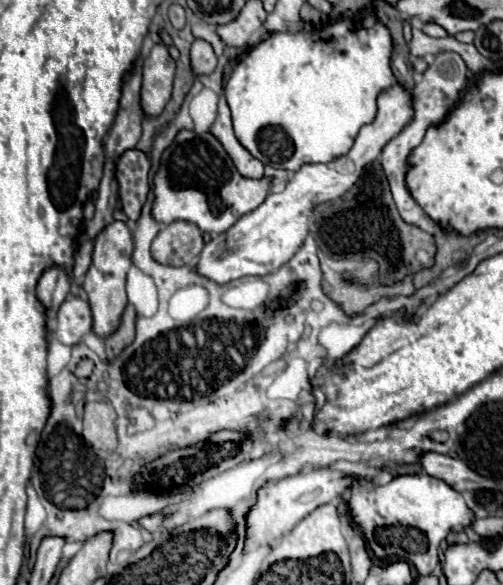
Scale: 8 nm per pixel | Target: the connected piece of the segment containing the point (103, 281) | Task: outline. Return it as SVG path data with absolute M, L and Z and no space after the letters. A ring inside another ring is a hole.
M112 221L94 239L94 257L84 277L82 289L88 295L88 303L94 315L94 333L100 337L108 335L108 331L116 327L116 319L120 319L120 311L124 311L124 303L126 303L124 283L126 283L126 271L132 267L132 259L130 259L132 251L134 251L132 231L124 221Z

